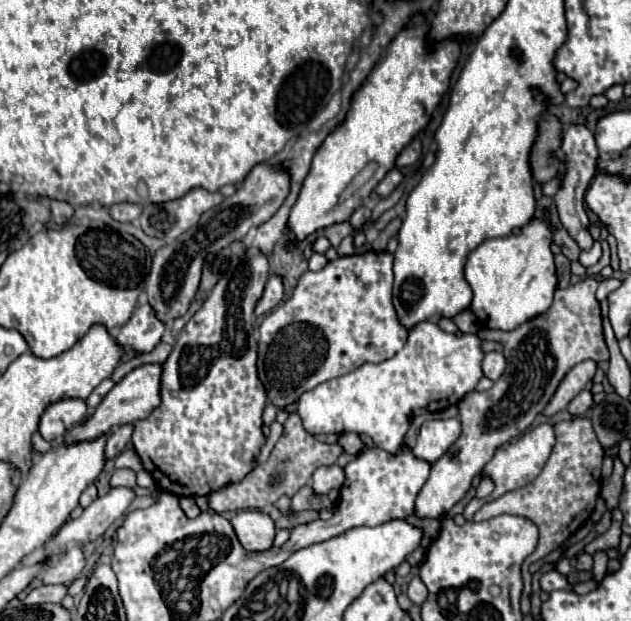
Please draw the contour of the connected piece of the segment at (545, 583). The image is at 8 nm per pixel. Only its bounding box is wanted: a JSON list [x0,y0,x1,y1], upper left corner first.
[539,570,569,592]

